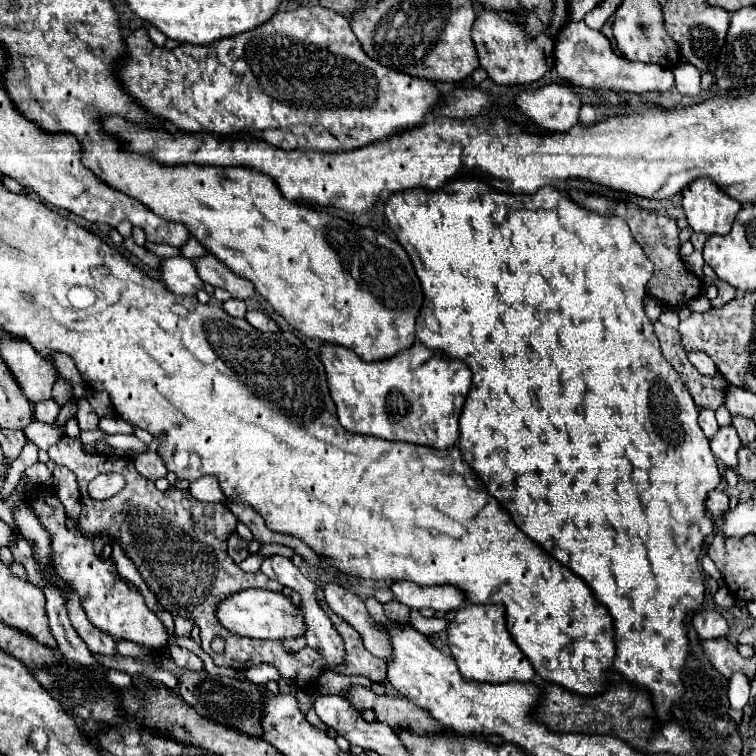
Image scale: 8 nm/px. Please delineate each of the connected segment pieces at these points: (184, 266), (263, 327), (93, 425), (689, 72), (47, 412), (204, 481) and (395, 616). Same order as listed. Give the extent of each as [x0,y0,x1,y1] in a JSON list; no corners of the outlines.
[[161,256,203,296],[245,310,279,332],[75,398,99,430],[673,62,701,96],[35,400,59,424],[189,476,229,502],[383,600,411,622]]

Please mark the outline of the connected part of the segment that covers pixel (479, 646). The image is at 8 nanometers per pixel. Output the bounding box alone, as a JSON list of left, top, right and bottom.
[447,604,535,682]

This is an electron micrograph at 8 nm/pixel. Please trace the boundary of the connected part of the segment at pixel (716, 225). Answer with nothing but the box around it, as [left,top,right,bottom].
[683,180,741,234]

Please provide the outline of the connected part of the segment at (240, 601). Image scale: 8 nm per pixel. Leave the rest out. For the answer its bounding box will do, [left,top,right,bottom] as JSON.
[215,588,303,640]

